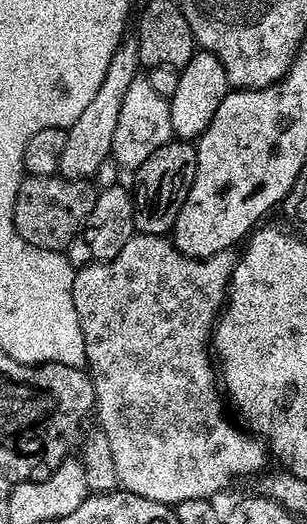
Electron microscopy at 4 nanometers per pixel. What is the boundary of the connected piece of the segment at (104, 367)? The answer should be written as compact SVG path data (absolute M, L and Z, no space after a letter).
M134 234L127 242L127 246L123 246L123 250L119 250L119 254L115 254L115 258L104 260L102 264L86 264L78 267L73 273L73 297L75 298L75 310L79 314L79 322L83 330L87 371L89 379L93 381L95 416L101 419L99 428L107 434L108 445L111 446L112 461L115 462L115 471L118 475L117 483L124 491L139 494L143 498L151 498L151 502L175 506L187 498L216 497L216 492L223 491L232 480L237 480L240 476L253 478L266 471L266 445L256 435L246 431L244 427L238 426L236 428L225 417L225 408L221 405L223 396L219 391L219 376L215 371L214 357L211 355L213 330L217 326L227 299L234 263L235 256L232 251L208 256L206 260L196 260L190 256L184 256L173 245L173 241L168 235L143 236Z

